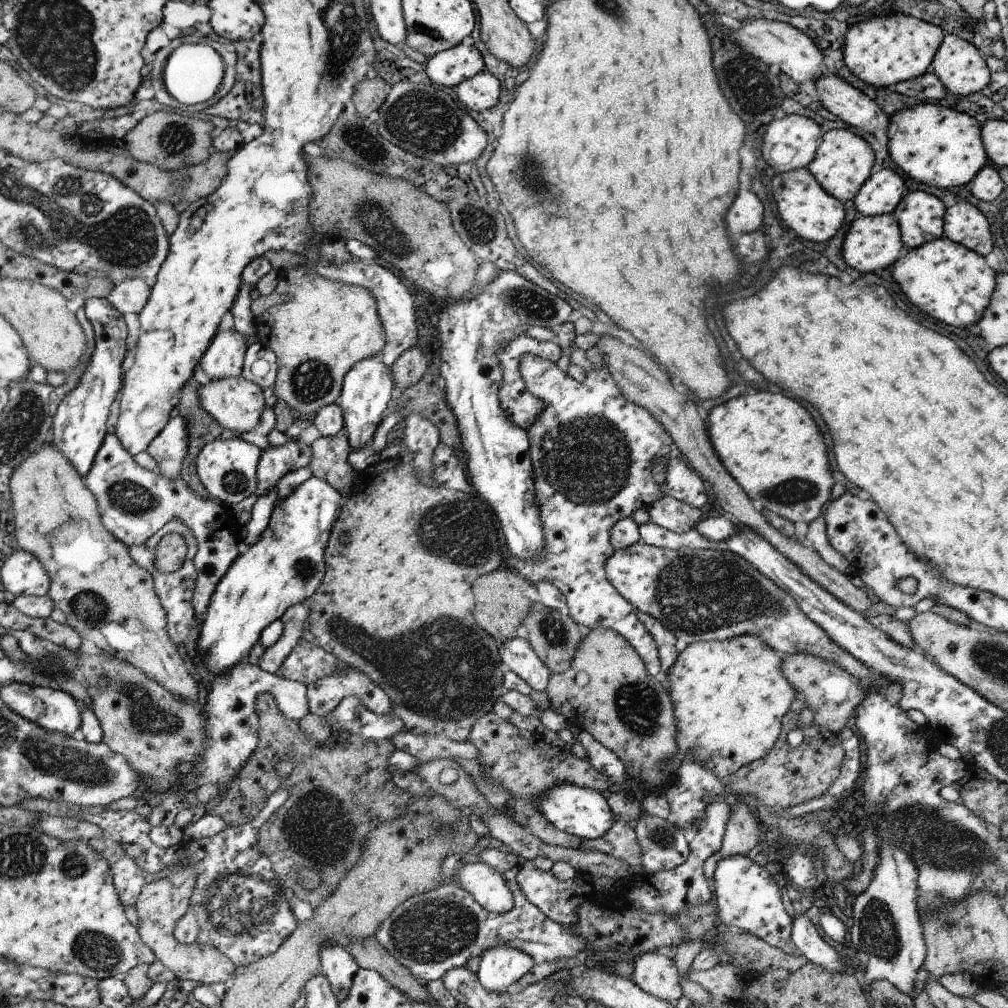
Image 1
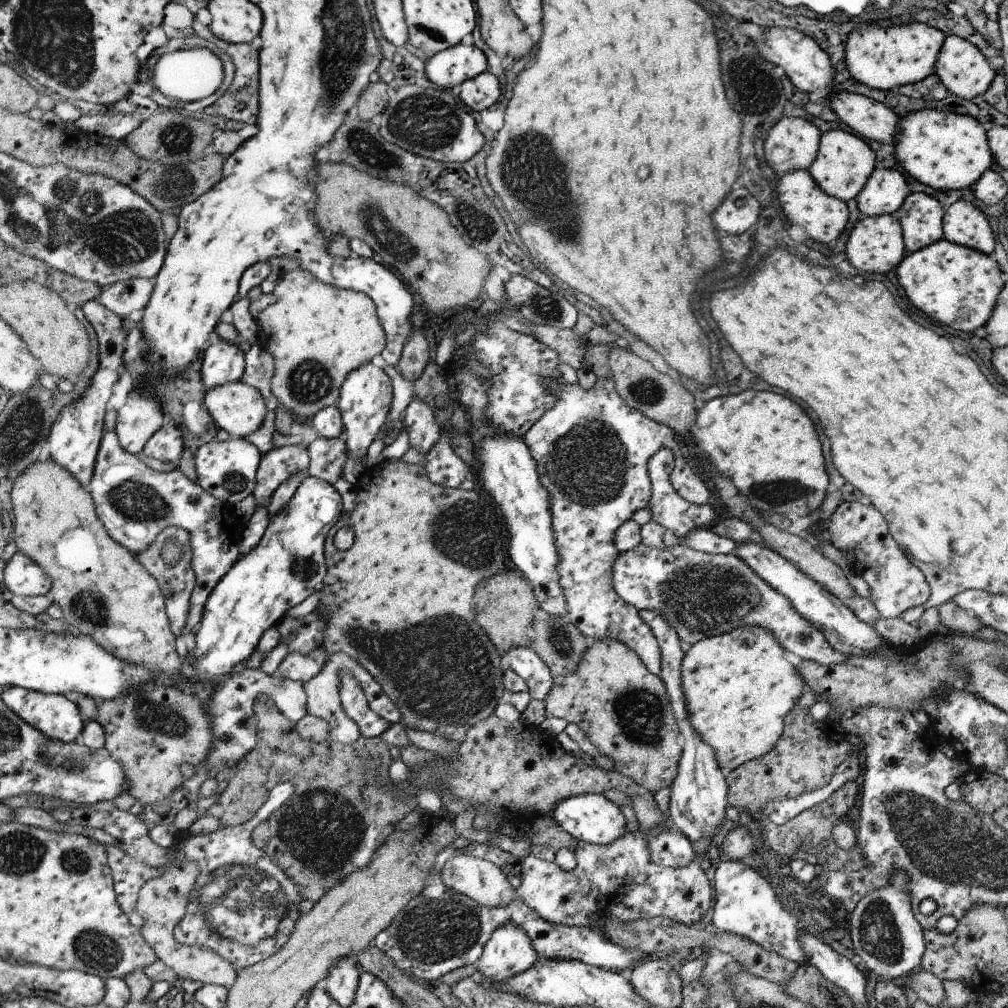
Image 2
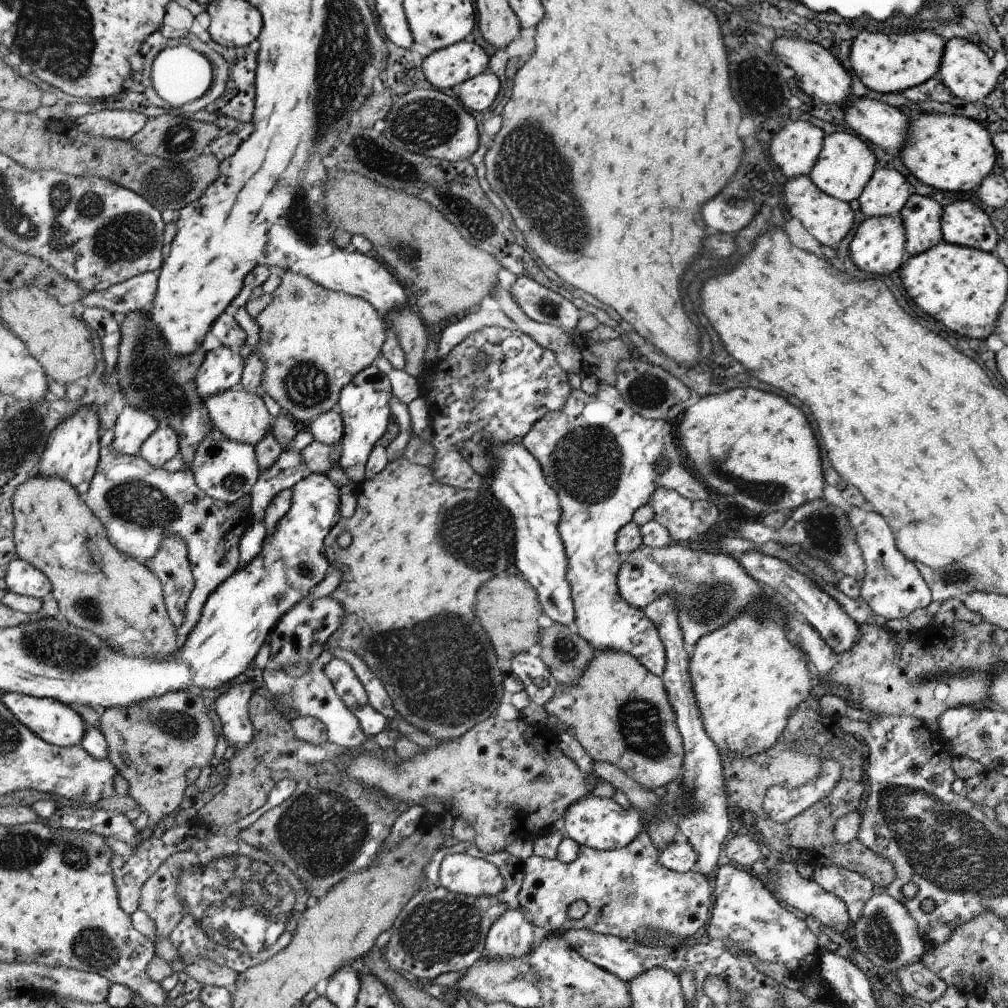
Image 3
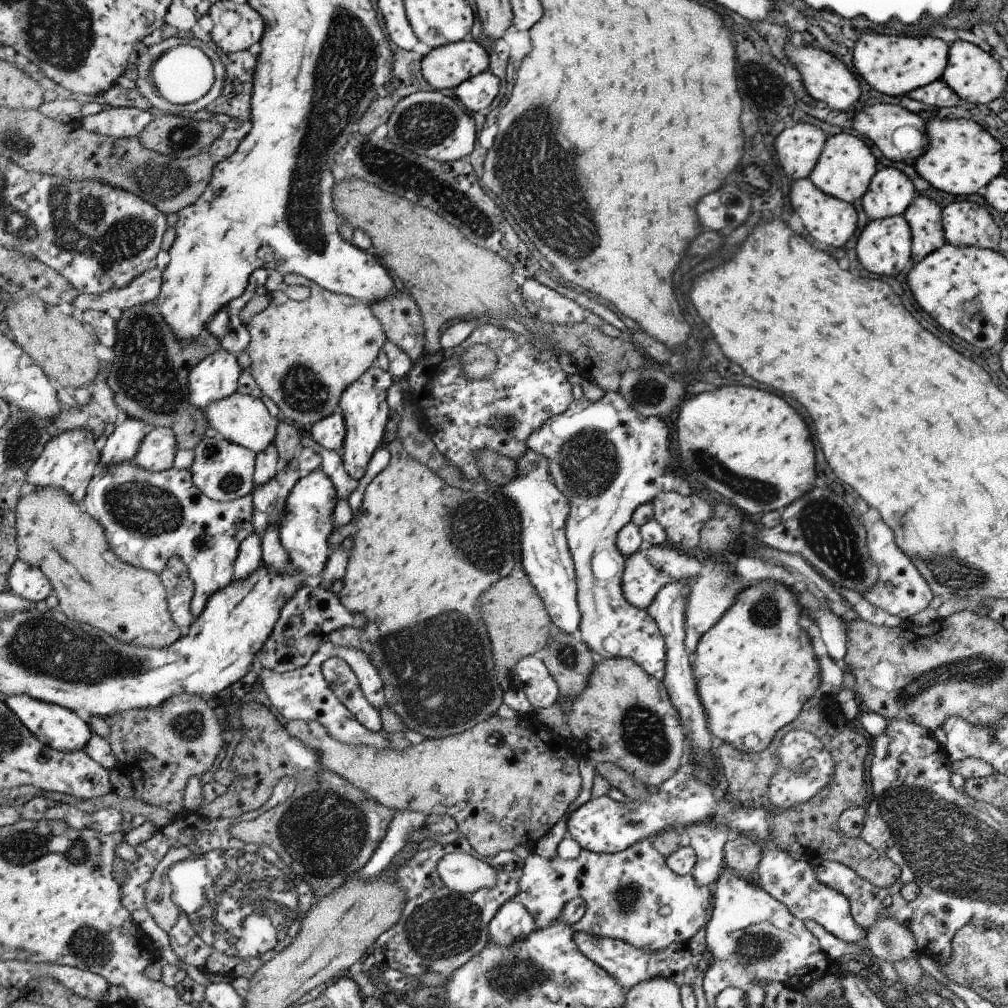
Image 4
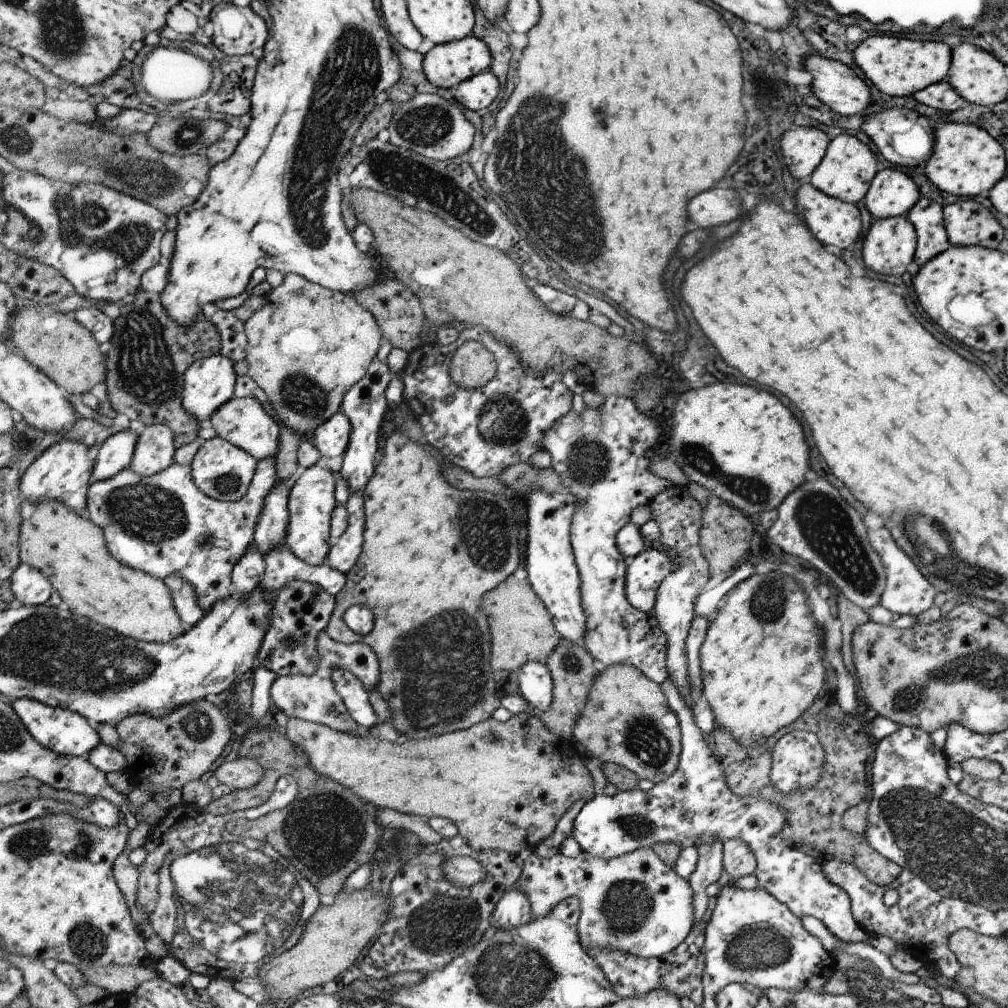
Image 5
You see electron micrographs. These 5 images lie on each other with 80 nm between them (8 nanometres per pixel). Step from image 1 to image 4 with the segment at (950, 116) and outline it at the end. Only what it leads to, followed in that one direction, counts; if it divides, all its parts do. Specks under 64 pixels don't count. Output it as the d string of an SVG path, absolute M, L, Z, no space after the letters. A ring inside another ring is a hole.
M938 119L926 123L927 143L916 156L916 172L937 190L953 196L981 193L1006 169L1006 156L998 139L970 119Z

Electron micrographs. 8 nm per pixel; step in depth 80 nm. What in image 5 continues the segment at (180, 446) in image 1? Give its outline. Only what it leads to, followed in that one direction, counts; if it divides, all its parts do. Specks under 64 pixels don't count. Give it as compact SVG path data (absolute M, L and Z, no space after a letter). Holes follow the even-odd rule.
M147 426L148 429L139 435L136 448L134 450L134 458L131 461L130 468L135 470L138 474L149 477L164 469L167 469L174 463L174 434L168 426Z

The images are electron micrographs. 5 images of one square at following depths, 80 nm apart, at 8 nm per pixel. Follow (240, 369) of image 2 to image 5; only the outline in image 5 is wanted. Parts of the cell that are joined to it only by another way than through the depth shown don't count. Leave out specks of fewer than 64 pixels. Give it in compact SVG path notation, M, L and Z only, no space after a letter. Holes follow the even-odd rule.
M222 354L204 357L192 364L186 372L182 404L195 419L200 419L200 422L208 422L215 410L230 401L232 394L235 394L234 382L237 380L234 362L231 358Z

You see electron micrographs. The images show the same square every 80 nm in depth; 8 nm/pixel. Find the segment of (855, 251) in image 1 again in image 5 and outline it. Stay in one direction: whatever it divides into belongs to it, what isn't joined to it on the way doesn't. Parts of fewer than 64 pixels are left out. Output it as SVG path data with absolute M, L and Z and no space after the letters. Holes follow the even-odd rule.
M906 215L887 219L875 219L865 234L861 248L861 257L864 258L866 266L872 268L878 274L886 276L902 276L906 272L906 266L913 261L916 252L917 234L915 226Z

